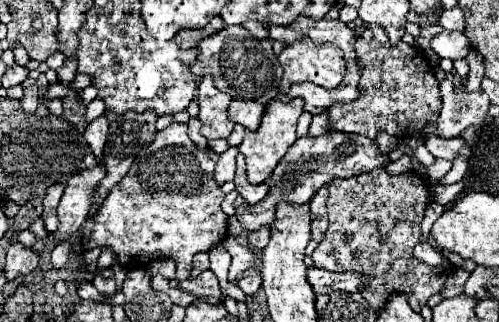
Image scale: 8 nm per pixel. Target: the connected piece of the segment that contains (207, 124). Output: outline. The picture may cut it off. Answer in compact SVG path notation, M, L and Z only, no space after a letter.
M203 76L197 86L197 102L199 102L199 120L203 122L201 132L205 138L227 138L235 126L227 116L227 108L231 104L231 96L217 90L211 76Z

